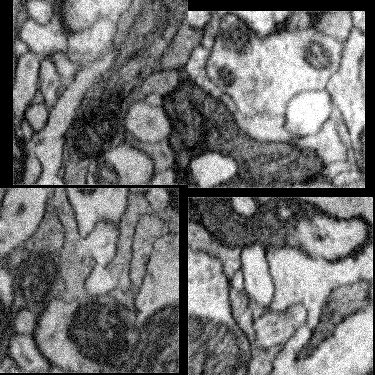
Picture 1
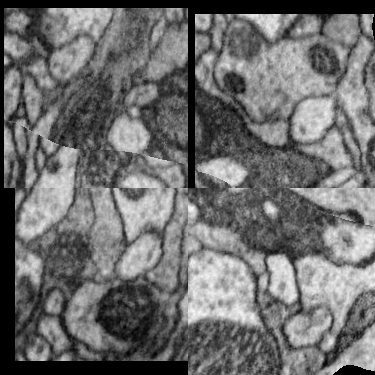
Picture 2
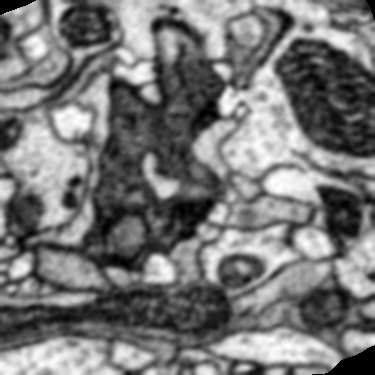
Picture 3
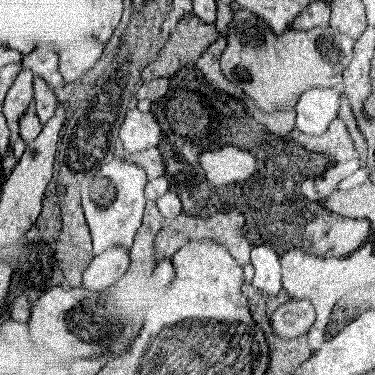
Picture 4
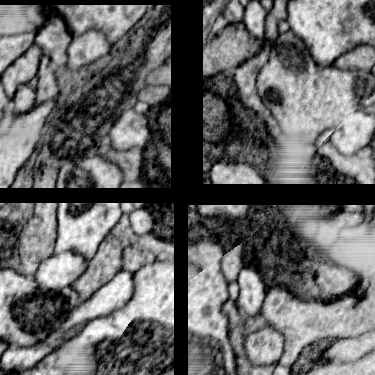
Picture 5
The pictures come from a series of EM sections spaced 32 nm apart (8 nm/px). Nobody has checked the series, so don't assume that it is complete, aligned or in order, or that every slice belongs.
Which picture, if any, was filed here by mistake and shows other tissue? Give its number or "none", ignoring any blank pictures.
none

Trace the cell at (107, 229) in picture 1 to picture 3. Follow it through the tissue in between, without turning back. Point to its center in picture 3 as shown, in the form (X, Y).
(316, 244)

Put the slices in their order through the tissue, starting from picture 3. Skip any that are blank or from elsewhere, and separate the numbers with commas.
3, 5, 4, 2, 1

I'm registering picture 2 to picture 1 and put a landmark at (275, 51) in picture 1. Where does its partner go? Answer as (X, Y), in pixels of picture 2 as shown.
(284, 58)

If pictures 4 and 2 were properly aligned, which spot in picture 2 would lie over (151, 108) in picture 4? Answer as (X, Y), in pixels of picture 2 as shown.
(139, 110)

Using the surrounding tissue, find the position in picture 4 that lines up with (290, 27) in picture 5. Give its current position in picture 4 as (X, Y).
(237, 2)

